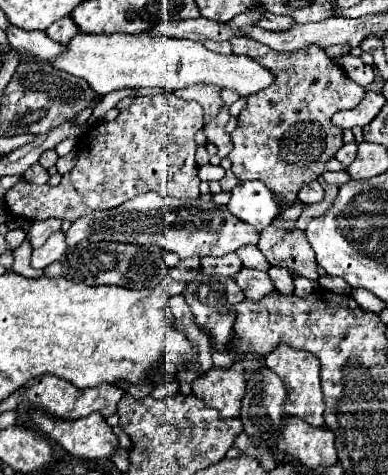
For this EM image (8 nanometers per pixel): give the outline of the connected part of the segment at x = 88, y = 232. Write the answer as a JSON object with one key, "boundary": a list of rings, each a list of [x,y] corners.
{"boundary":[[[147,192],[131,198],[127,204],[115,210],[103,210],[95,214],[87,214],[71,224],[67,230],[67,244],[79,244],[81,240],[109,240],[109,242],[127,242],[127,244],[159,244],[165,250],[175,252],[181,260],[191,256],[223,256],[227,252],[235,252],[241,246],[257,244],[259,232],[247,222],[237,220],[225,206],[203,206],[199,208],[193,204],[197,200],[177,200],[177,198],[163,198],[161,194]]]}

